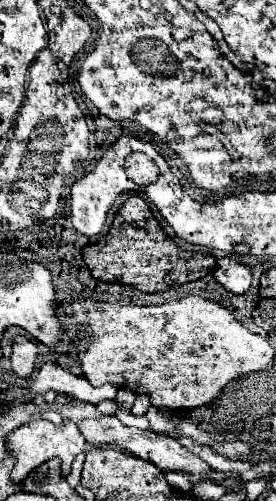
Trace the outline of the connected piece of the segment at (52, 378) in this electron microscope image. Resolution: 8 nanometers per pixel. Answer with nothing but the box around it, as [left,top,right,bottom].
[32,364,108,404]

